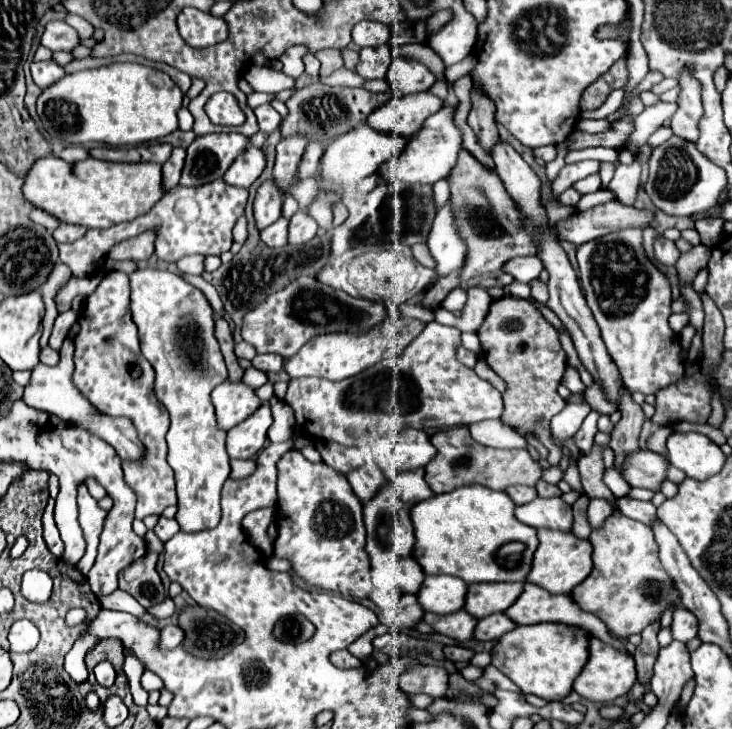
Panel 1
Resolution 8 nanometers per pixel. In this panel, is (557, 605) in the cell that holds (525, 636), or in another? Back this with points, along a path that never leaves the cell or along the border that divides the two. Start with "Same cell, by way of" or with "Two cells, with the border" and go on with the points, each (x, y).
Two cells, with the border (517, 626), (537, 625), (538, 623), (557, 623), (582, 627), (582, 629), (586, 629), (586, 631), (589, 631), (589, 634)

